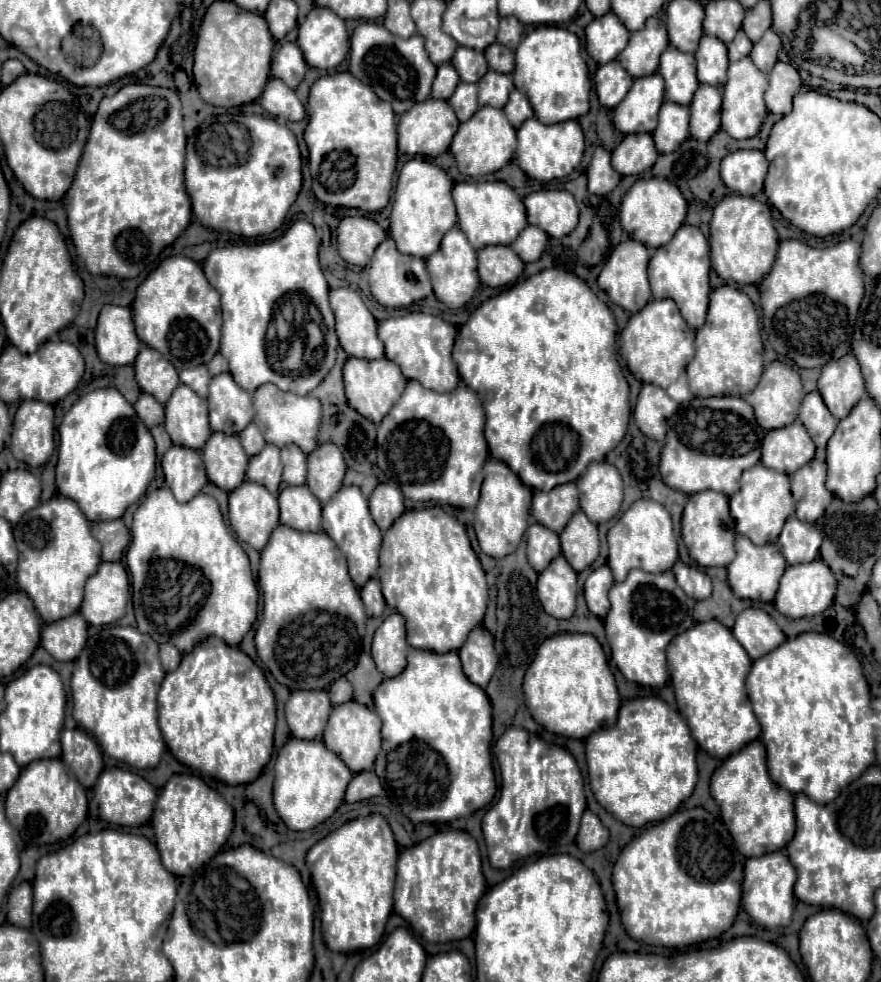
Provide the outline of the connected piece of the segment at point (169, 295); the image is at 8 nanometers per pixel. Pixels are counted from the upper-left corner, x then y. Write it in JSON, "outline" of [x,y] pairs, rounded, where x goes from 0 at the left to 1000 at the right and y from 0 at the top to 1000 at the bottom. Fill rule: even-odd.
{"outline":[[[190,262],[158,292],[149,311],[158,345],[178,355],[201,378],[237,370],[249,355],[251,313],[249,298],[233,286],[230,274],[215,262]],[[224,345],[226,349],[210,349]]]}

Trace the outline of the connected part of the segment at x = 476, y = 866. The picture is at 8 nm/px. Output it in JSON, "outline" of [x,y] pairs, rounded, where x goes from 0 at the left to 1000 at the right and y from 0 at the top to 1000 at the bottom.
{"outline":[[[501,846],[456,865],[449,880],[446,927],[480,956],[507,960],[528,956],[540,943],[543,918],[552,908],[541,856],[530,846]]]}

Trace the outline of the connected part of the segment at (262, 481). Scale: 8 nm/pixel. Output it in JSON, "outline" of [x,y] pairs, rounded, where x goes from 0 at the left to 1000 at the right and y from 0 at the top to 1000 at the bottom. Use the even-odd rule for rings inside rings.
{"outline":[[[303,453],[296,461],[292,461],[283,467],[280,490],[289,490],[294,494],[301,494],[310,504],[314,504],[317,492],[319,492],[317,455]]]}

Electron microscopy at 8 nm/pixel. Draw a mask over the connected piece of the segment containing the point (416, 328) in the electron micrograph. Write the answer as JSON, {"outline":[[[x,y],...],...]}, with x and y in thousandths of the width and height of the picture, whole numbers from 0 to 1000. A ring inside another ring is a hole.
{"outline":[[[464,319],[430,329],[430,345],[437,351],[437,364],[451,370],[462,386],[478,388],[478,392],[496,400],[510,400],[521,390],[519,372],[512,366],[516,341],[519,341],[519,333],[510,331],[501,323],[491,323],[482,319]]]}

